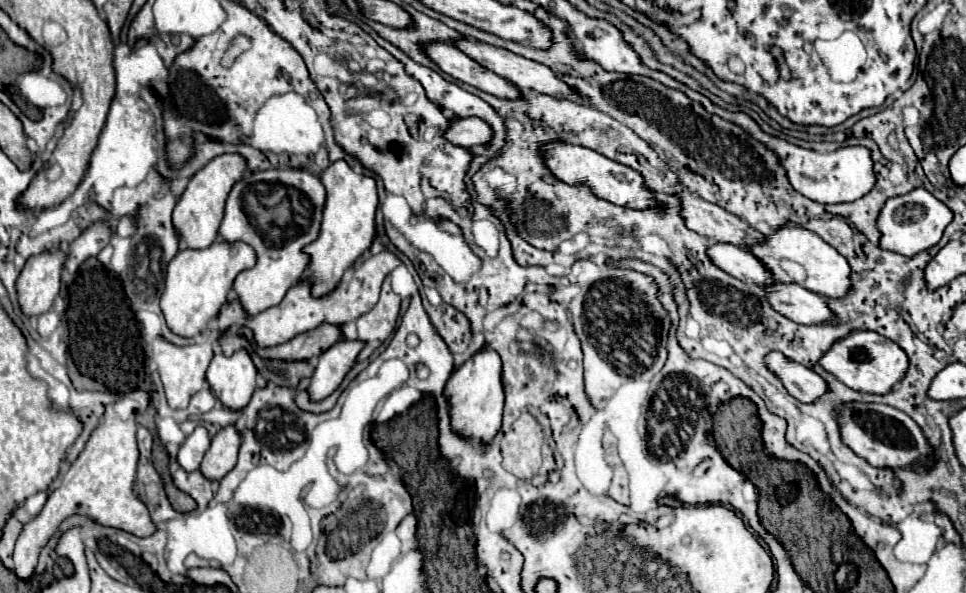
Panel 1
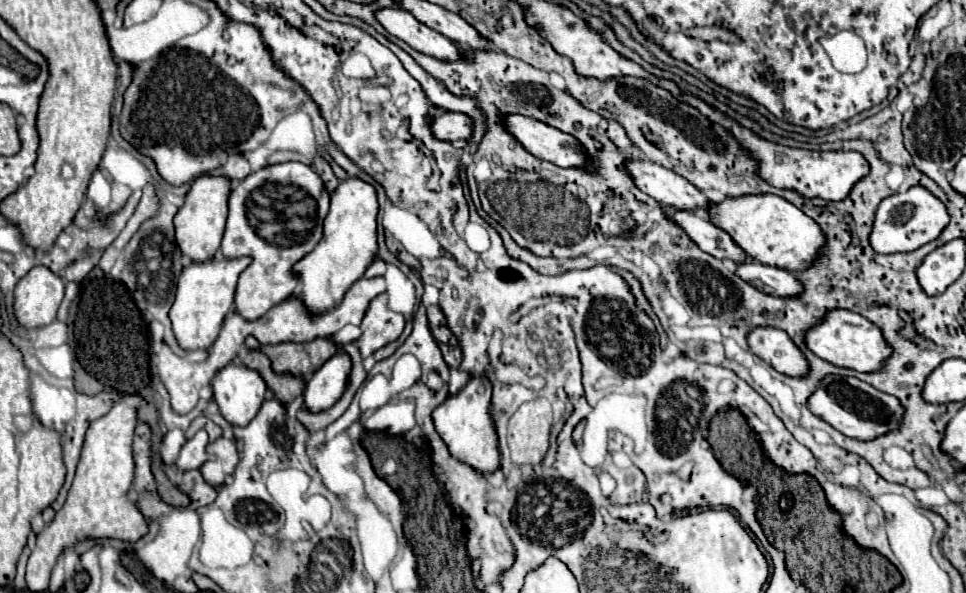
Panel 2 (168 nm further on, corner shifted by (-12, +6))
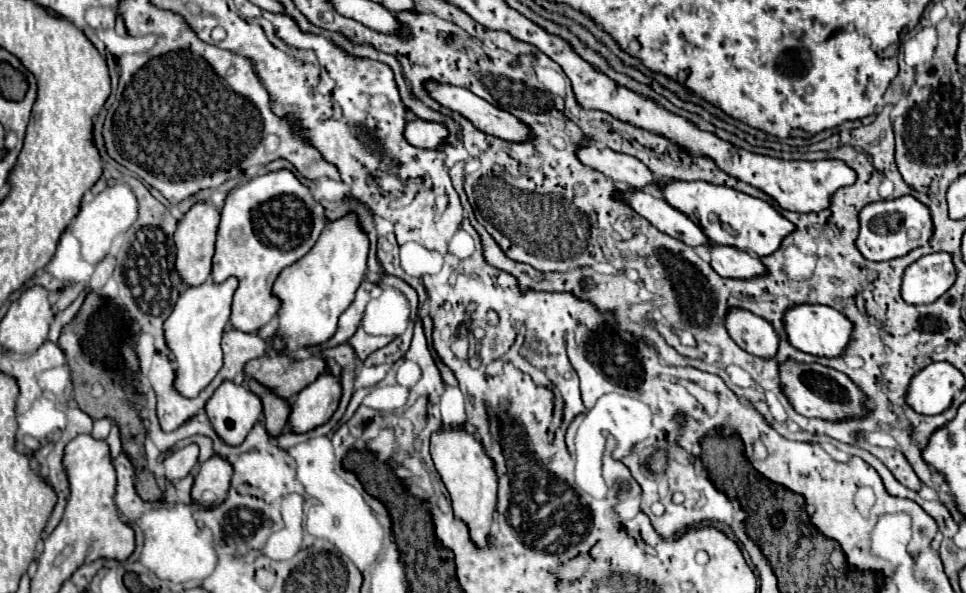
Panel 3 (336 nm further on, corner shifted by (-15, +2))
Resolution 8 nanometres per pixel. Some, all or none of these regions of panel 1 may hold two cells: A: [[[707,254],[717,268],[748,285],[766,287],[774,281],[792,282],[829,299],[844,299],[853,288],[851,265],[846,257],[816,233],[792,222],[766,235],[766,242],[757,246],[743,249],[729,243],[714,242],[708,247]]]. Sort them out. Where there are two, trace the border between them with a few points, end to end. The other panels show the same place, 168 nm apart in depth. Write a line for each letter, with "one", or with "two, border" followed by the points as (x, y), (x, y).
A: two, border (748, 247), (765, 265), (775, 280)

